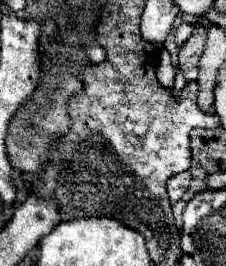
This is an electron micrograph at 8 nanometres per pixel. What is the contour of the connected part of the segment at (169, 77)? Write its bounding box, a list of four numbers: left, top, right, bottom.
[156,50,174,88]

